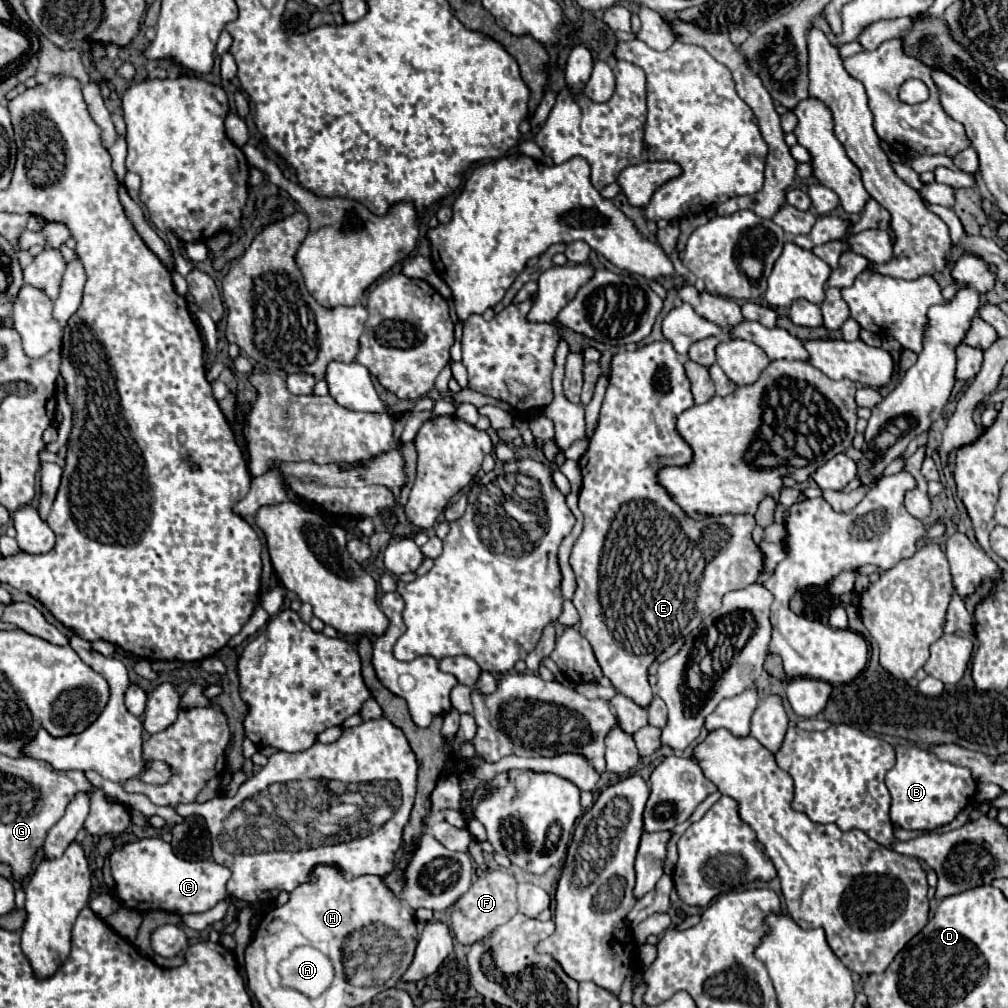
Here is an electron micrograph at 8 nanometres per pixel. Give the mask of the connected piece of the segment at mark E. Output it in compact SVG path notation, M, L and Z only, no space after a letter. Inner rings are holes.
M652 343L635 351L620 347L612 359L610 385L602 401L598 425L586 453L578 461L582 471L578 507L584 515L584 529L574 543L570 567L578 583L572 603L580 615L580 635L590 641L602 673L612 681L616 691L642 707L648 707L654 697L646 673L656 655L676 639L692 633L704 617L720 607L724 593L754 583L764 567L764 555L752 541L752 529L756 527L752 515L708 515L708 519L692 519L656 483L660 467L692 463L692 449L676 431L678 415L692 405L690 381L672 343ZM624 505L628 505L628 515L622 517L622 533L608 533L616 513Z

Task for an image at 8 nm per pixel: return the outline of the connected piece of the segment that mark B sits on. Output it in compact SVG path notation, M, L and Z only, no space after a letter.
M894 745L896 765L886 773L886 787L892 795L890 819L900 829L934 829L950 823L976 795L976 781L970 771L948 761L932 757L930 749L914 745Z

